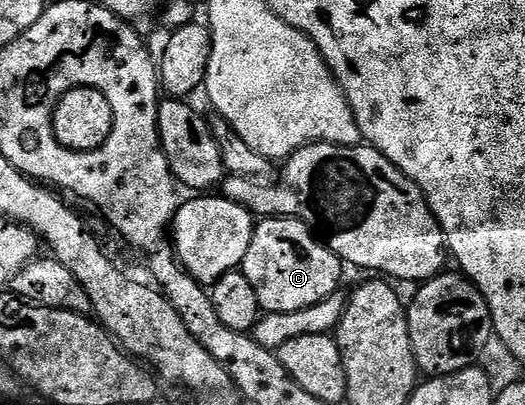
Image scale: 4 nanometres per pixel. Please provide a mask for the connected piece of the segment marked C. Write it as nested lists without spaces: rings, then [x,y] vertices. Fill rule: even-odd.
[[[267,217],[254,226],[248,255],[244,255],[240,272],[252,283],[258,307],[262,313],[304,311],[332,294],[339,292],[338,280],[342,277],[343,262],[312,230],[293,217]]]

